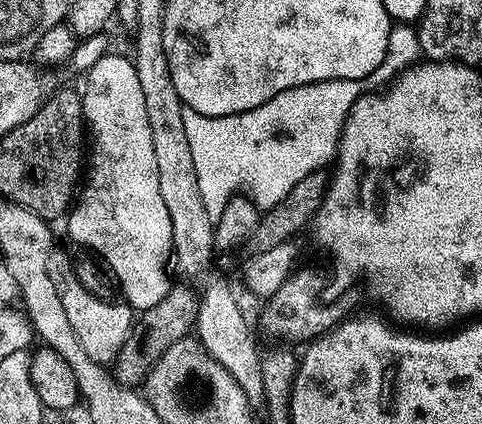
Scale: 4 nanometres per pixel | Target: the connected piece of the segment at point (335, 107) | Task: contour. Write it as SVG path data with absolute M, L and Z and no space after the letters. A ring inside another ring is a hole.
M393 24L389 28L389 43L383 64L379 64L375 72L371 72L361 80L312 82L287 88L271 96L271 100L247 112L239 112L231 116L203 116L186 108L183 112L183 129L187 131L187 141L195 163L195 176L199 176L199 196L203 196L203 208L207 208L207 216L213 219L223 216L223 208L227 208L227 200L243 189L256 203L258 210L267 211L279 204L295 188L295 184L299 184L299 180L303 180L311 173L324 171L337 157L337 146L341 143L341 129L351 108L360 100L362 94L376 91L392 82L397 75L408 70L421 57L421 45L417 39L416 29L409 24Z

